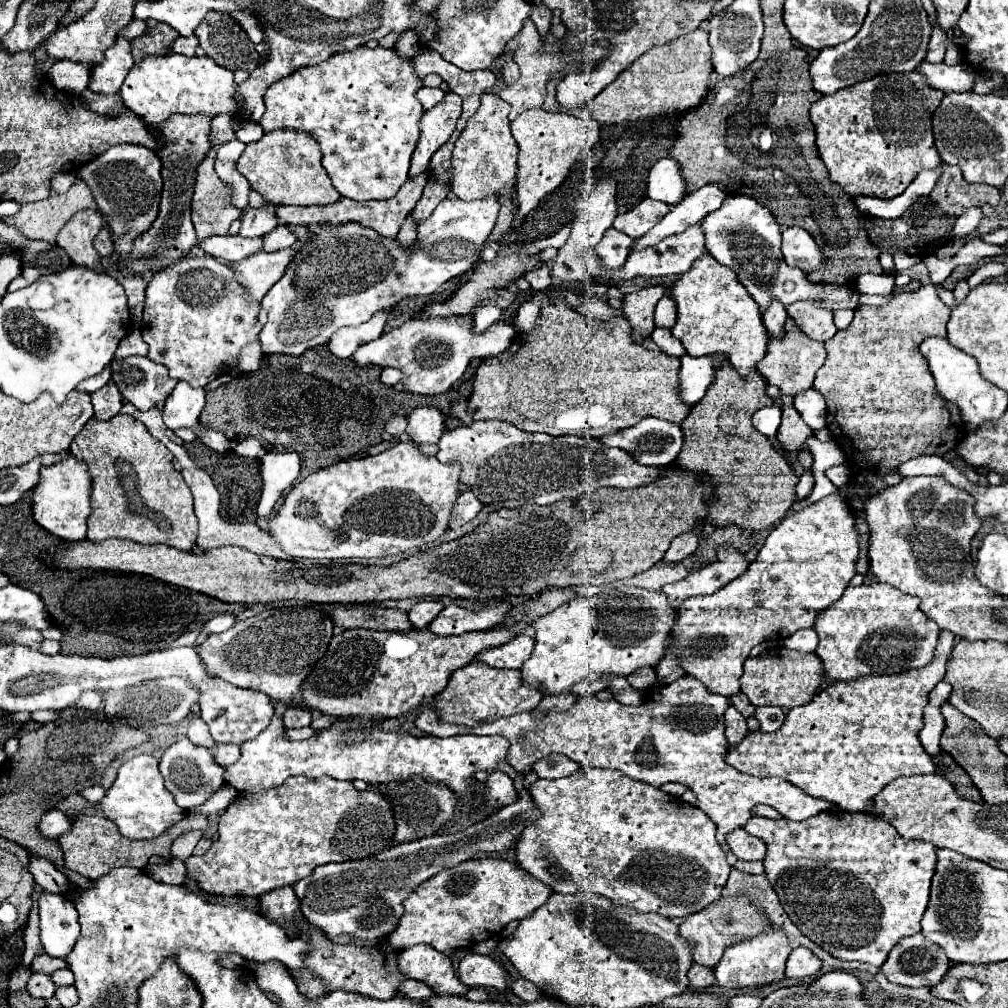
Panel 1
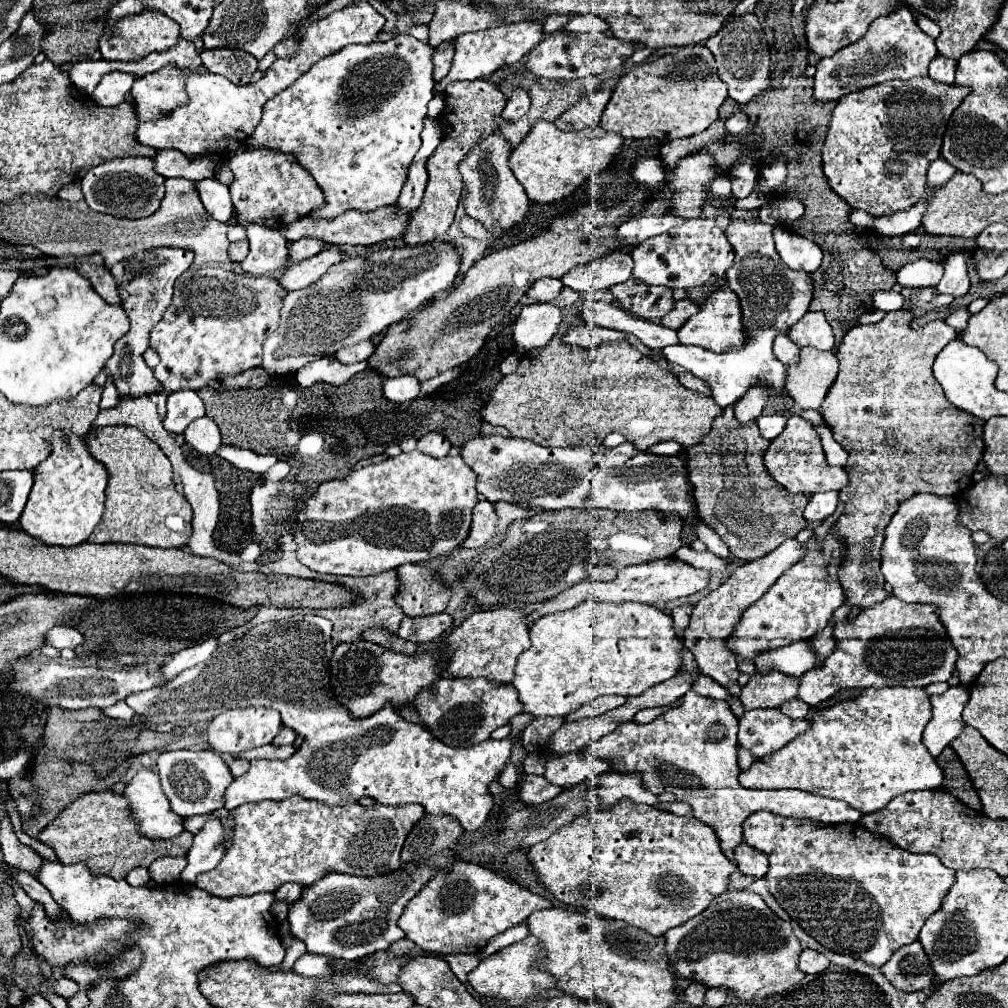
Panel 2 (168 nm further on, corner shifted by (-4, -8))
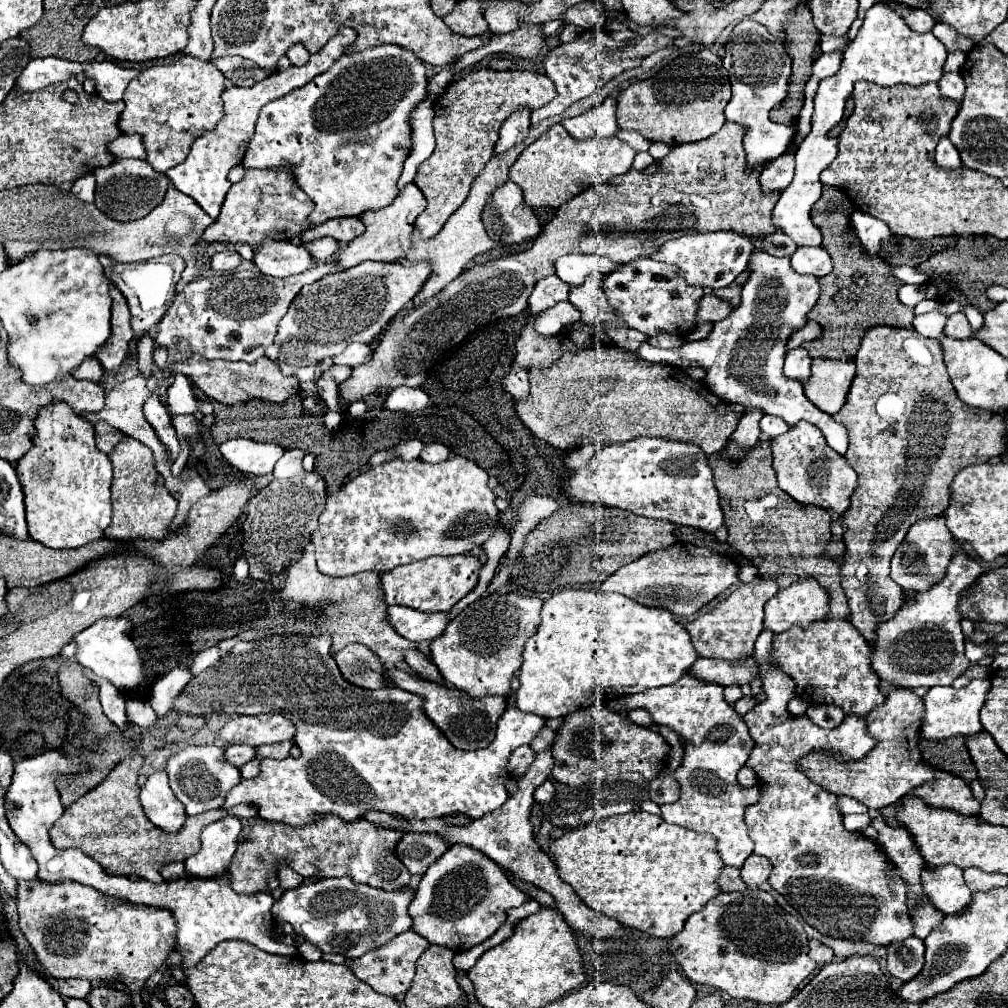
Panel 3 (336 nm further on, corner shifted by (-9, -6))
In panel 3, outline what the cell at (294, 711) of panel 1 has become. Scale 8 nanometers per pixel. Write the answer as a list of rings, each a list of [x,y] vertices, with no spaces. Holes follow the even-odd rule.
[[[278,742],[278,744],[266,744],[266,746],[258,746],[258,756],[256,758],[288,758],[290,756],[290,748],[294,742]]]

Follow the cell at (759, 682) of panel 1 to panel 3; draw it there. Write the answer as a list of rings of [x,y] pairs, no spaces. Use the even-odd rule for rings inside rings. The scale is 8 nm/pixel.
[[[744,696],[742,700],[738,700],[736,704],[734,704],[734,710],[738,710],[738,714],[746,714],[746,712],[750,712],[754,706],[758,704],[758,700],[756,700],[756,696]]]

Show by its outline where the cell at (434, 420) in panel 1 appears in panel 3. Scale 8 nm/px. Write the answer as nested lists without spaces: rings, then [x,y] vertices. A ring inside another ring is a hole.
[[[440,442],[426,444],[424,450],[422,450],[422,454],[420,454],[420,458],[426,460],[426,462],[442,462],[448,456],[450,456],[450,450],[444,444],[440,444]]]

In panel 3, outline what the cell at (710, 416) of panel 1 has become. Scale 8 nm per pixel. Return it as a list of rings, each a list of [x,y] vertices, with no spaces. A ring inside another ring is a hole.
[[[760,440],[758,446],[750,448],[740,460],[730,460],[726,456],[728,446],[708,456],[708,466],[714,472],[716,490],[720,494],[728,544],[746,556],[758,568],[760,576],[778,578],[780,588],[786,588],[804,576],[814,576],[830,594],[828,616],[848,618],[850,610],[840,586],[840,564],[822,556],[824,542],[830,538],[828,512],[814,504],[800,504],[778,488],[770,440]]]

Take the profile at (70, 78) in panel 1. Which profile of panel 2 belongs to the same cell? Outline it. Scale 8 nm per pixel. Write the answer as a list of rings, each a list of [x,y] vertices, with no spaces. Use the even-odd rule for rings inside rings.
[[[143,10],[135,16],[121,18],[109,32],[99,40],[99,50],[103,60],[141,60],[151,52],[165,52],[179,42],[179,28],[163,12]]]

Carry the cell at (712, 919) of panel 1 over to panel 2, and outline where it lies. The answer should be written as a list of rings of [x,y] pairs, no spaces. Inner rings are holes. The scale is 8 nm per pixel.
[[[727,890],[705,912],[697,918],[691,918],[683,926],[671,928],[665,936],[665,958],[675,970],[677,976],[693,982],[701,982],[707,988],[727,988],[743,1002],[769,998],[789,990],[805,978],[805,972],[799,970],[799,954],[803,952],[797,936],[791,930],[791,924],[775,916],[773,910],[763,902],[763,898],[749,890]]]

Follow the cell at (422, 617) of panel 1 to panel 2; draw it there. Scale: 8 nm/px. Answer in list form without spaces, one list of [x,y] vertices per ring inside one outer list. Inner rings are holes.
[[[401,564],[397,576],[401,584],[395,602],[411,618],[443,612],[453,596],[453,588],[441,582],[439,576],[423,564]]]

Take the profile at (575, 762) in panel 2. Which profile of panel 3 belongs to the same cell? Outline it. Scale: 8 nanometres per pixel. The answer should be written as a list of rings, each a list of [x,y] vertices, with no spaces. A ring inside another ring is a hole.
[[[592,704],[564,718],[552,746],[556,762],[552,778],[568,786],[618,776],[622,772],[642,772],[646,778],[654,778],[666,766],[666,750],[668,744],[656,730],[630,722],[626,714],[610,710],[606,704]]]

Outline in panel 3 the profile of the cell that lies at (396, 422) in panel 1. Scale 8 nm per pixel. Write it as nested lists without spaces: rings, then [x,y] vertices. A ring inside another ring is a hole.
[[[410,440],[410,442],[404,442],[400,446],[394,446],[394,450],[400,454],[400,458],[406,458],[406,460],[418,458],[422,448],[424,448],[424,444],[420,440]]]

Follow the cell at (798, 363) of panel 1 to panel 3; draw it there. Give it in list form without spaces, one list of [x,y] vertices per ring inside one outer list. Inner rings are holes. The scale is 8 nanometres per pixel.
[[[814,358],[812,376],[802,382],[806,398],[824,410],[826,414],[836,414],[842,408],[846,390],[854,378],[852,360],[832,360],[832,358]]]

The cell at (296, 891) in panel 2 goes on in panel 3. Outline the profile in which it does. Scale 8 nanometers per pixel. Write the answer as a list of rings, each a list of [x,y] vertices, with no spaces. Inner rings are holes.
[[[282,864],[282,866],[280,866],[280,872],[278,872],[278,880],[280,880],[280,888],[282,888],[282,892],[284,892],[284,890],[290,890],[290,888],[300,886],[304,878],[302,878],[300,874],[296,874],[290,866]]]

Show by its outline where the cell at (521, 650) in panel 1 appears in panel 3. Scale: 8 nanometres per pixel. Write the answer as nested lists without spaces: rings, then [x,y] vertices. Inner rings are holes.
[[[518,594],[484,596],[464,608],[448,624],[448,630],[430,644],[432,660],[446,682],[470,692],[474,698],[488,694],[506,696],[510,692],[510,680],[522,664],[524,644],[540,624],[540,612],[540,598],[526,598]]]

